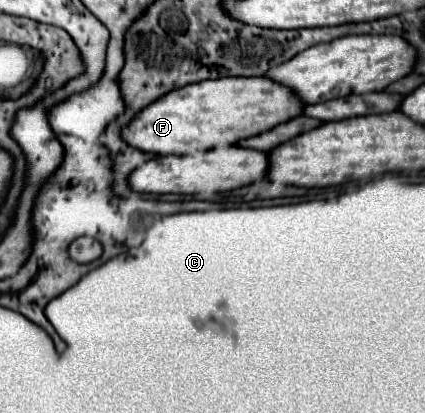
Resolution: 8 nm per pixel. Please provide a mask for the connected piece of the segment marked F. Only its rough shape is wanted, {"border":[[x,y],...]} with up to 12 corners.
{"border":[[267,77],[167,93],[123,139],[149,153],[235,145],[303,115]]}

